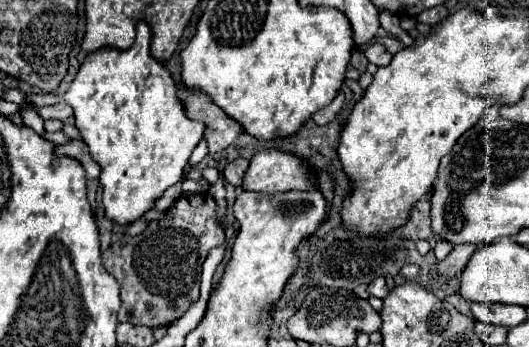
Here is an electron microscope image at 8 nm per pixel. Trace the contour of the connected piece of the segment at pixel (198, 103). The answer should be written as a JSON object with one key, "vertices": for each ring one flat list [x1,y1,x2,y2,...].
{"vertices":[[182,93,182,101,190,119,206,123,204,139,208,141,210,153,226,149,244,131,236,119,228,117,220,107,216,107,208,93]]}

